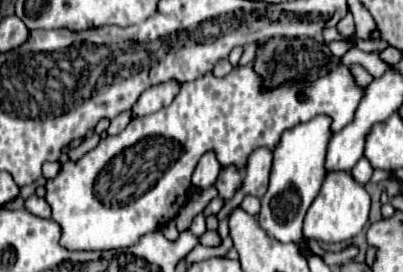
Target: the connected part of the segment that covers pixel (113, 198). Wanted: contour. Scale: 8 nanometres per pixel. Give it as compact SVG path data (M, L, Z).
M252 63L246 67L234 67L232 73L222 79L206 73L206 77L200 77L198 81L184 83L172 105L162 107L160 111L146 117L134 117L122 133L100 139L100 143L82 159L66 161L60 167L60 173L46 181L46 201L52 207L52 219L62 229L60 245L70 251L126 249L142 235L162 229L172 217L176 217L184 205L184 193L188 193L192 171L202 153L208 149L216 151L222 165L236 163L240 169L244 169L248 155L256 147L274 149L282 131L294 127L296 123L326 113L332 117L332 131L342 129L348 125L348 121L352 121L360 99L362 87L354 83L348 67L334 67L326 77L320 77L314 83L286 85L286 89L274 89L266 93L260 93L260 81L252 71Z

